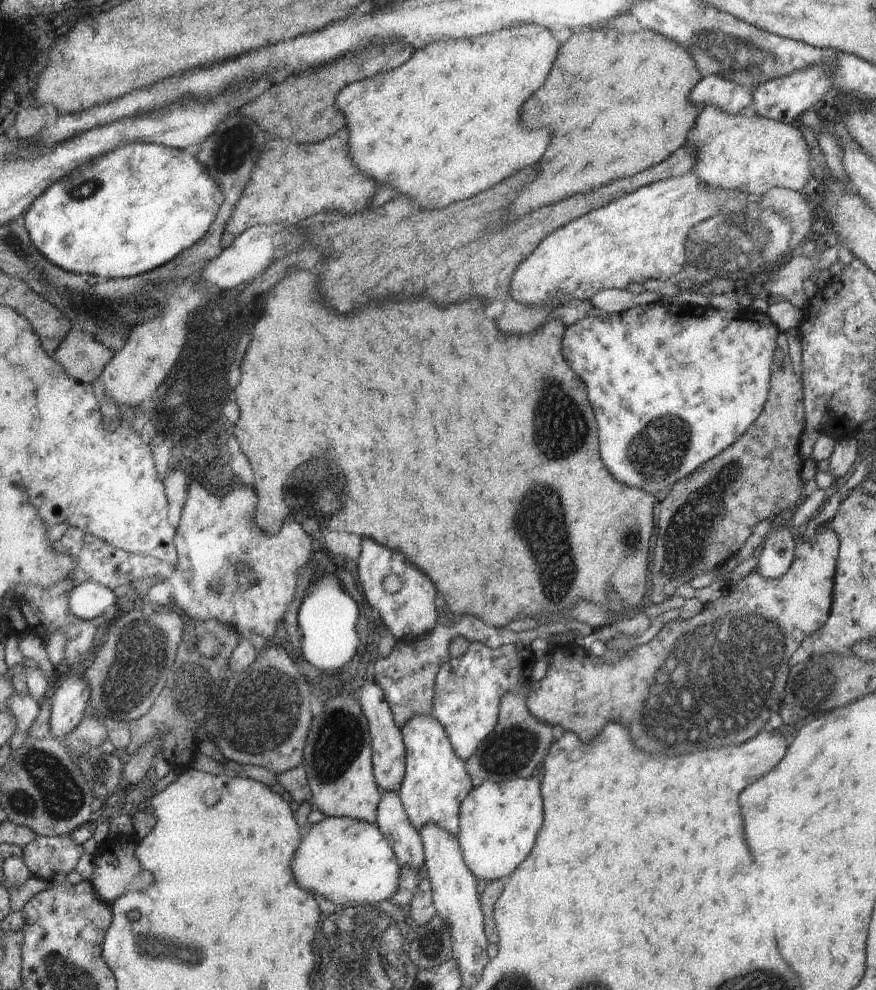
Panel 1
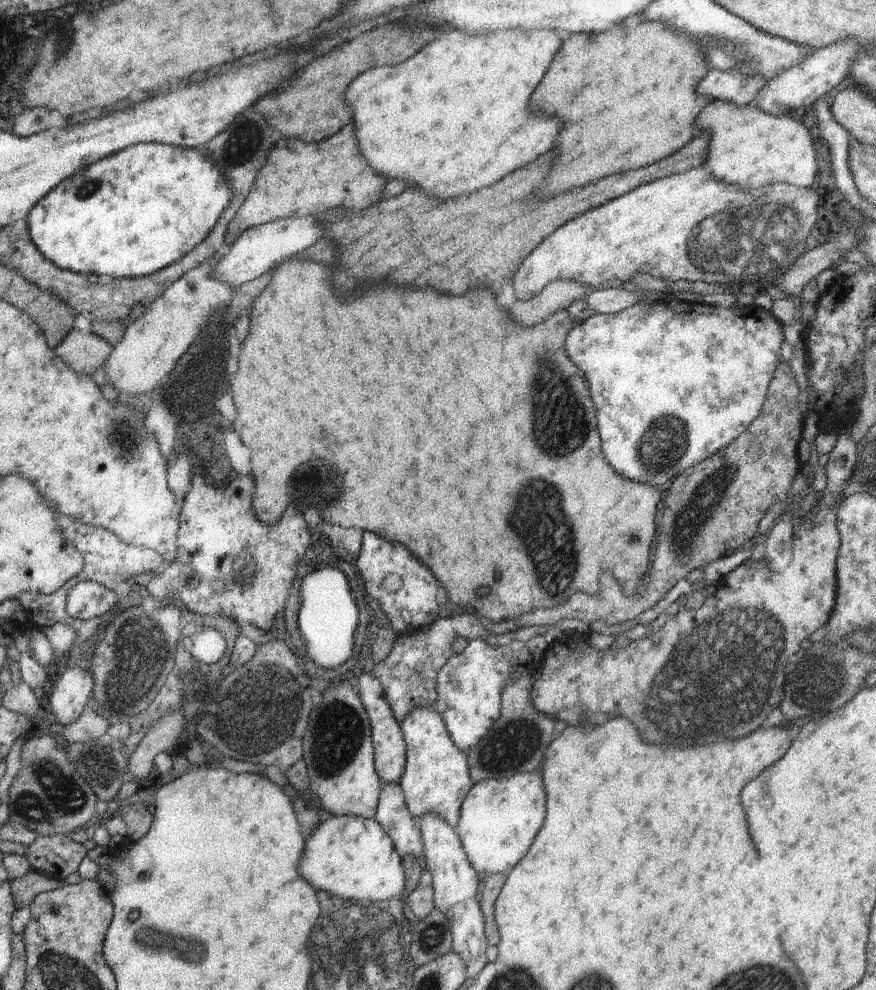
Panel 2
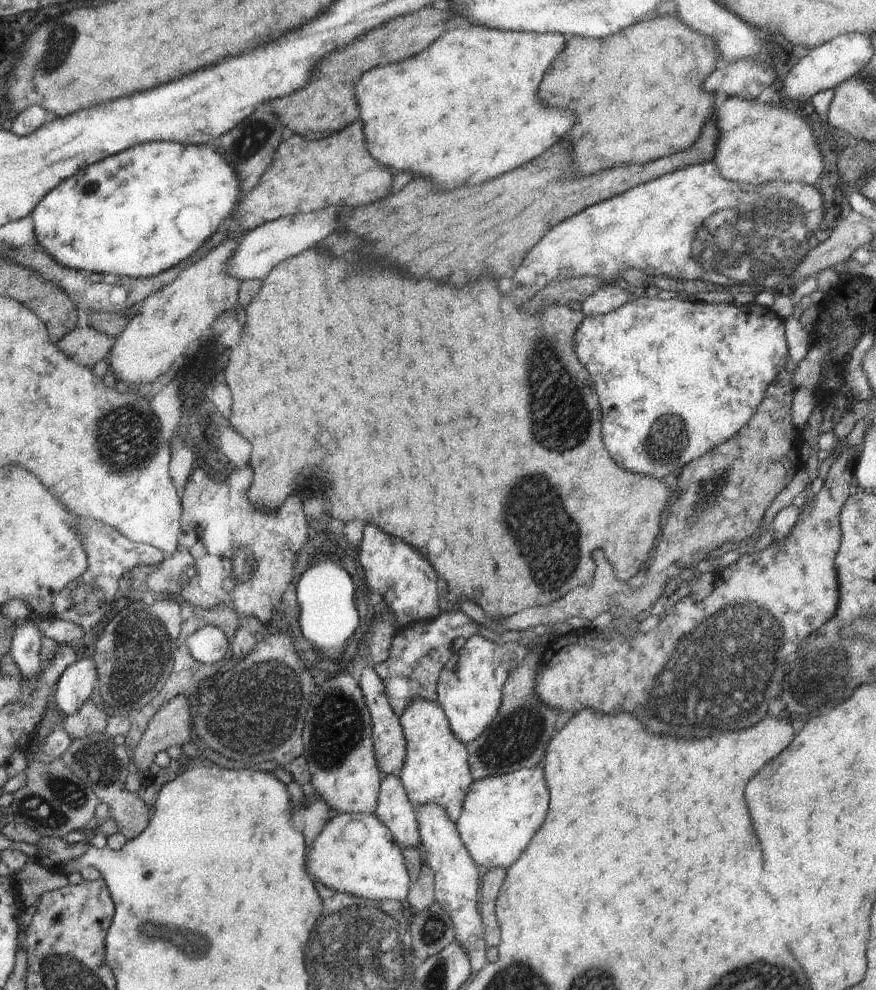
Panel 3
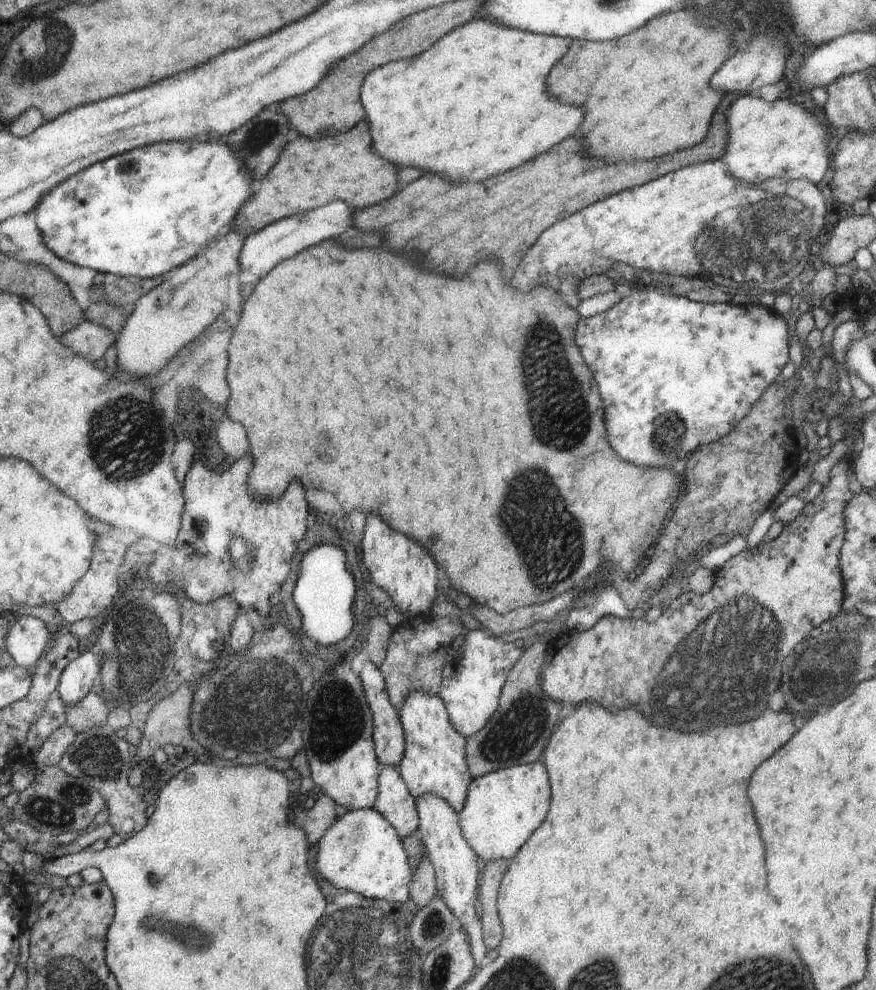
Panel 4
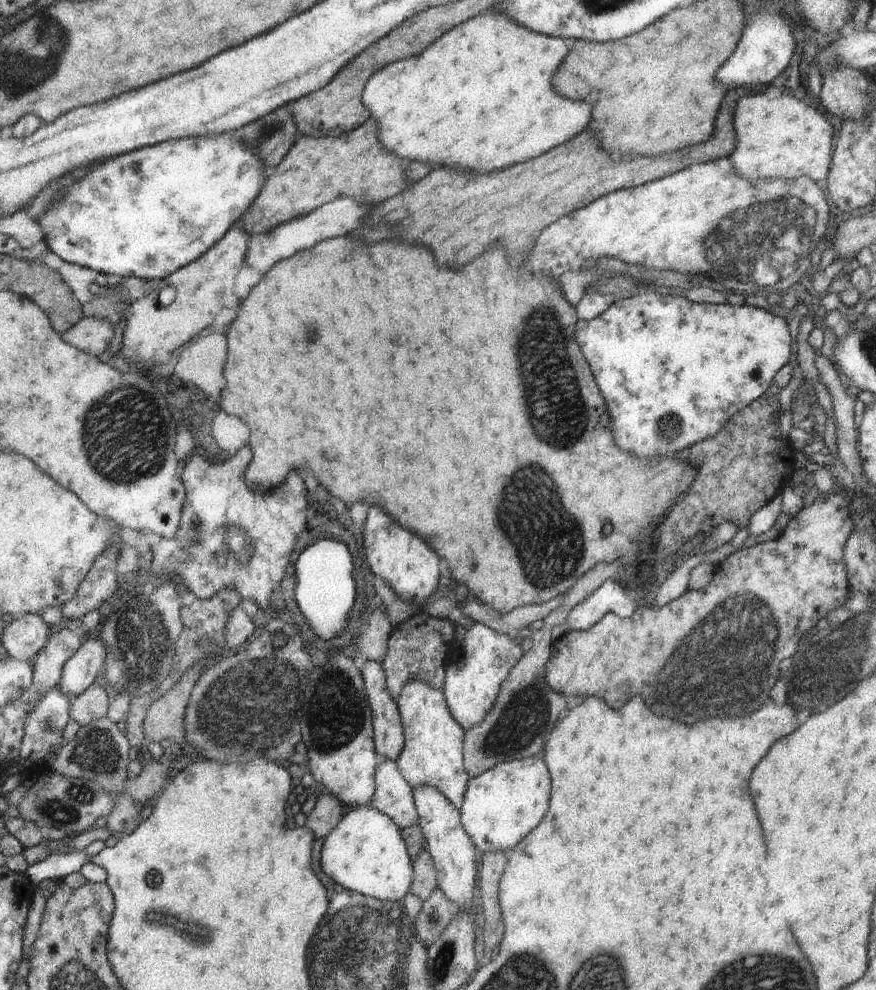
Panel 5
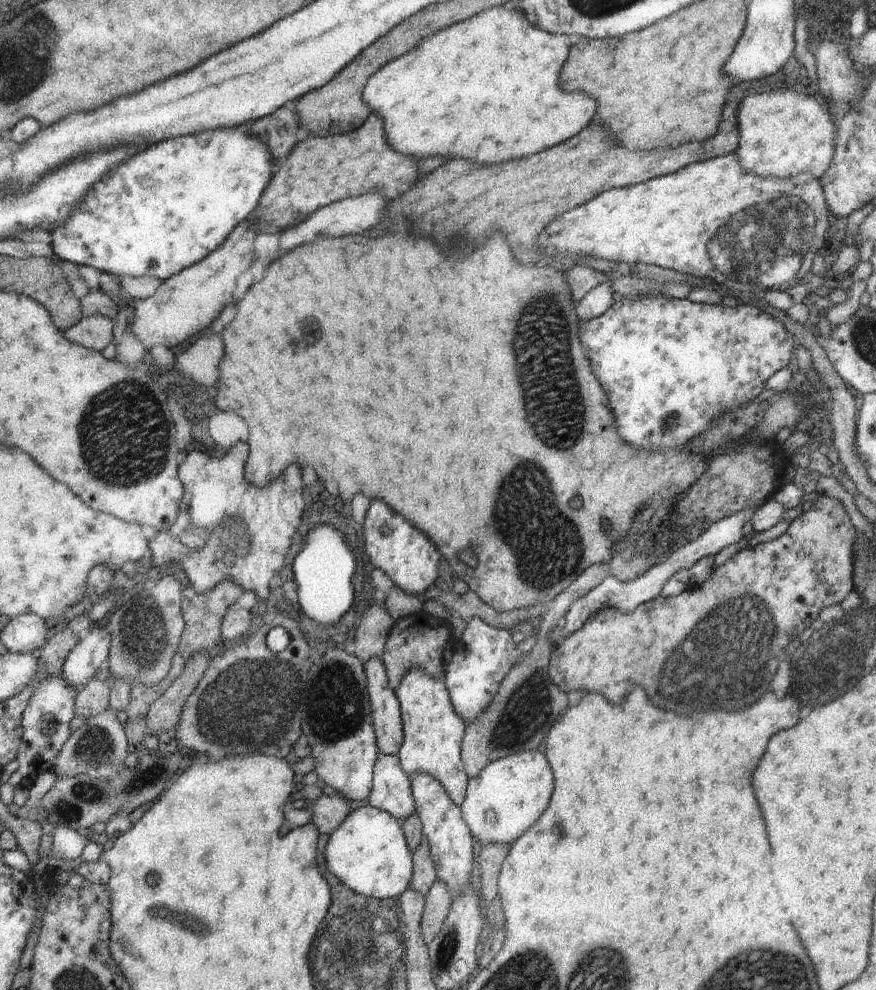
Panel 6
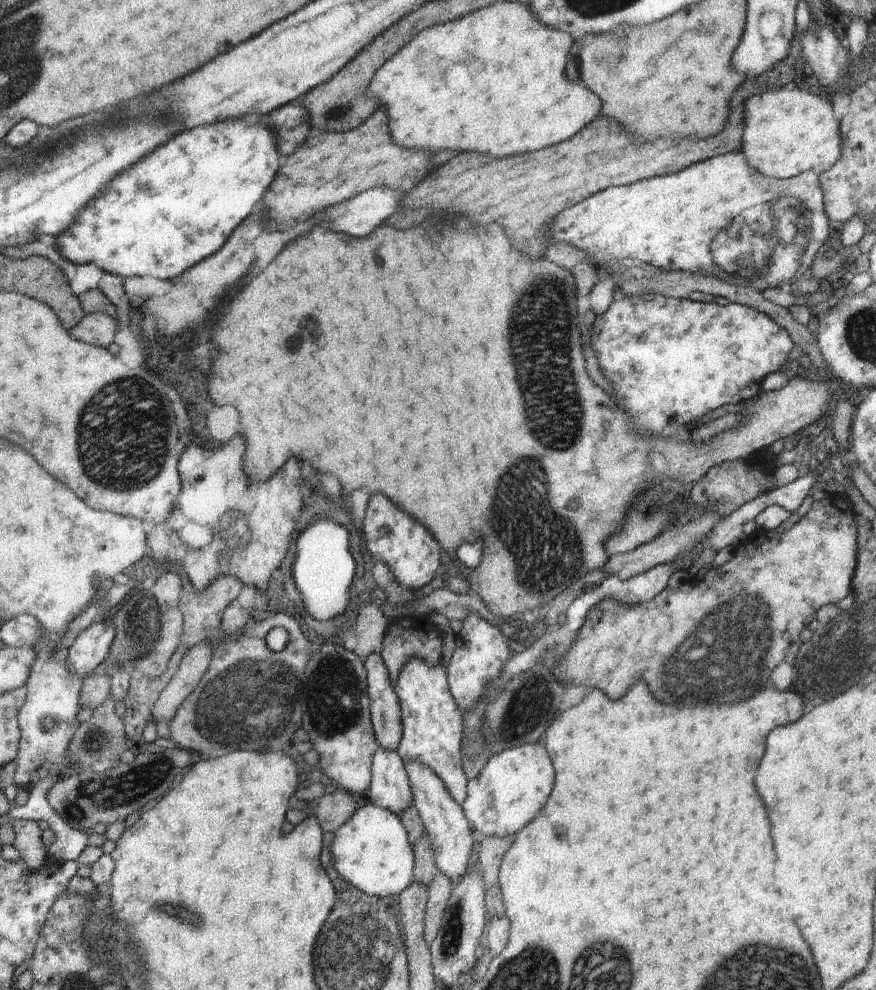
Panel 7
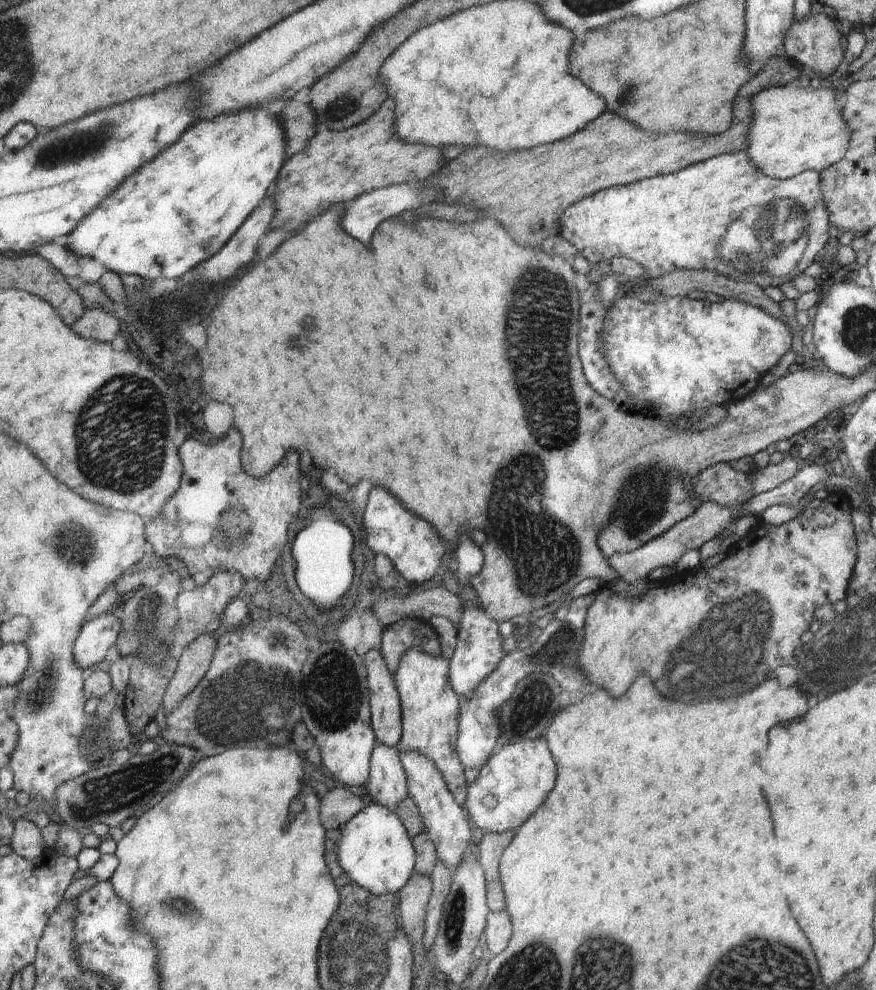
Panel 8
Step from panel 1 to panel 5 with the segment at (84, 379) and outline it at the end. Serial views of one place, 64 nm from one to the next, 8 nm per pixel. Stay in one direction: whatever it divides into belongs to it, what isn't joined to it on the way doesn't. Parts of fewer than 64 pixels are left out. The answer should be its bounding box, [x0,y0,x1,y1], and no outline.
[61,316,114,358]

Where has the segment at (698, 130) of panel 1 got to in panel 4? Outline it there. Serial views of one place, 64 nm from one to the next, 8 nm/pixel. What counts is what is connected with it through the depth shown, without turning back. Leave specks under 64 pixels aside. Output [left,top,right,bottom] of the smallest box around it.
[720,94,830,186]

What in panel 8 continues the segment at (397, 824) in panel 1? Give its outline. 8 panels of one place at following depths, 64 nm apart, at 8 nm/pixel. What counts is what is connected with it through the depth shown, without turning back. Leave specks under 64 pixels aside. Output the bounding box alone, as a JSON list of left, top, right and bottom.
[366,743,408,809]

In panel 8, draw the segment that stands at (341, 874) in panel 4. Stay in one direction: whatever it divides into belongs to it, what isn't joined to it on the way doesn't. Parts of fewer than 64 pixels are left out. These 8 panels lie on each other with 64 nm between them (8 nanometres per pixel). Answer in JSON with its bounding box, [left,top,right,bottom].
[336,803,416,895]

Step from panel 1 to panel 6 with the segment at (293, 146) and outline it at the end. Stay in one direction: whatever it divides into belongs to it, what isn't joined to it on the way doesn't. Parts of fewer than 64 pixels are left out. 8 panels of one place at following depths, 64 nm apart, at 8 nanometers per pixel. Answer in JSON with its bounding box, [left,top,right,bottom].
[249,112,421,234]

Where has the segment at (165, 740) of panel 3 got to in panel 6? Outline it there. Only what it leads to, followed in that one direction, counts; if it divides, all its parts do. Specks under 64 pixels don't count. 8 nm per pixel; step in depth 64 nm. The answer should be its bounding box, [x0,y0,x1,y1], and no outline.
[146,652,211,736]

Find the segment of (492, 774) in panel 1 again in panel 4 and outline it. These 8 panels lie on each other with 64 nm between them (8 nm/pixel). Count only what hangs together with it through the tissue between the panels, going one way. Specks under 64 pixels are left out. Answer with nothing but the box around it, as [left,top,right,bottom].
[466,610,569,779]

